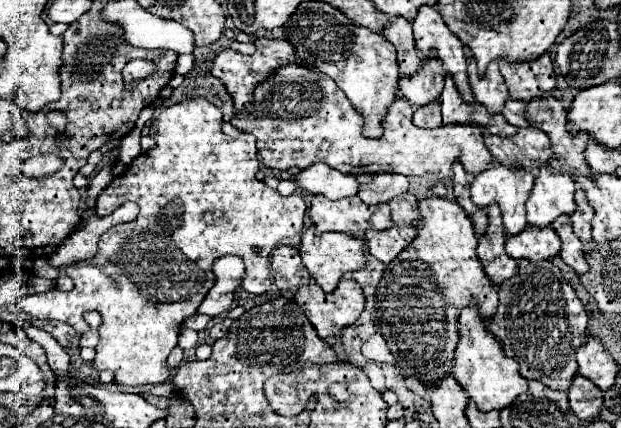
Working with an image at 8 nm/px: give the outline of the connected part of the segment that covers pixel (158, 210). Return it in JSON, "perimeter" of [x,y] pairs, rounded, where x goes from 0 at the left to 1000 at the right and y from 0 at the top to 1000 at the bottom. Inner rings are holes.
{"perimeter":[[[308,229],[266,252],[253,271],[240,313],[243,322],[250,322],[253,346],[224,360],[195,411],[182,416],[176,439],[169,439],[156,463],[153,495],[159,505],[182,500],[198,472],[211,467],[224,477],[224,505],[256,509],[256,537],[224,542],[211,561],[198,565],[192,589],[182,589],[182,575],[176,575],[179,542],[166,547],[153,603],[105,626],[105,640],[121,654],[121,673],[114,682],[60,687],[50,715],[43,715],[43,706],[34,706],[34,720],[43,734],[66,748],[108,752],[124,776],[140,776],[143,766],[143,757],[134,748],[137,729],[143,724],[159,729],[161,797],[159,815],[148,843],[150,860],[156,869],[179,864],[185,874],[182,893],[198,902],[259,897],[272,883],[272,860],[266,855],[266,841],[272,822],[285,808],[295,748],[317,729],[317,715],[340,678],[346,659],[340,626],[353,598],[362,593],[388,598],[398,626],[391,650],[391,673],[401,687],[427,687],[436,668],[433,593],[456,556],[485,547],[488,505],[494,491],[485,444],[475,444],[469,458],[452,458],[446,444],[433,439],[427,425],[411,416],[411,402],[417,393],[411,318],[407,313],[391,313],[385,322],[362,318],[356,308],[353,252],[333,238],[330,229]]]}

